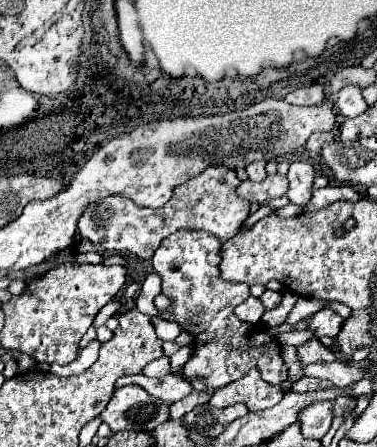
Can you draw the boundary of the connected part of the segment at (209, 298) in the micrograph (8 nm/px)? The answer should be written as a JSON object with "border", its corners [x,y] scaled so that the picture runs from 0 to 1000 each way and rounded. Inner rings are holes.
{"border":[[[477,510],[430,537],[424,555],[408,564],[408,577],[403,577],[408,609],[430,622],[430,658],[456,671],[456,685],[430,694],[424,707],[435,716],[467,720],[488,743],[499,743],[515,756],[509,801],[488,814],[488,828],[483,828],[488,846],[499,855],[515,855],[520,846],[531,846],[546,859],[546,872],[509,872],[493,890],[472,895],[451,908],[451,944],[477,940],[515,908],[546,904],[578,868],[594,868],[599,859],[621,855],[626,846],[642,846],[647,832],[658,832],[663,823],[684,823],[695,832],[695,846],[706,855],[721,855],[721,859],[743,859],[764,846],[764,819],[748,801],[748,774],[743,774],[737,756],[721,752],[711,743],[711,734],[700,734],[690,725],[642,720],[621,707],[621,689],[637,676],[647,676],[663,662],[663,653],[658,653],[658,640],[647,640],[647,635],[615,635],[615,631],[599,631],[584,622],[584,613],[578,613],[578,586],[584,586],[578,564],[584,564],[584,541],[573,532],[562,532],[562,523],[541,523],[531,515]]]}

